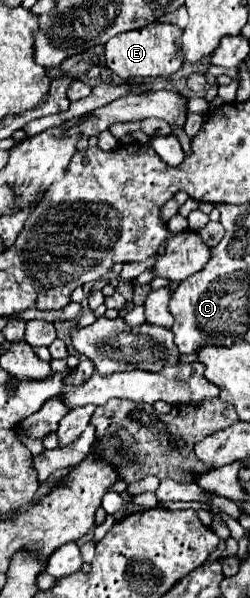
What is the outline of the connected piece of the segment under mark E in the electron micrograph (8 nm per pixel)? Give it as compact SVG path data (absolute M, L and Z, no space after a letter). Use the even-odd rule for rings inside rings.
M153 22L151 26L143 26L137 30L129 30L117 34L105 44L105 62L107 66L125 82L131 78L157 78L175 74L183 62L181 54L177 54L177 38L181 36L181 28L169 22Z

